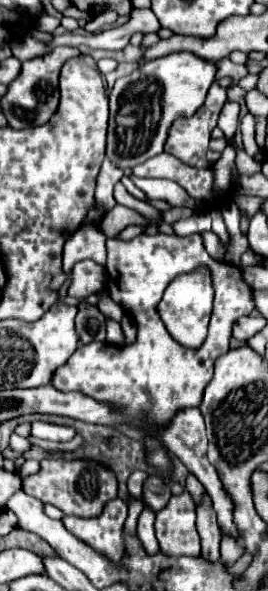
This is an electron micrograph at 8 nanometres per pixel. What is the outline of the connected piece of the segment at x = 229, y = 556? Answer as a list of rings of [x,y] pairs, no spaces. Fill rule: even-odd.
[[[222,536],[222,544],[220,544],[220,560],[224,560],[224,564],[234,564],[238,558],[240,558],[240,554],[242,552],[246,552],[244,550],[244,546],[242,544],[236,544],[236,538],[232,538],[232,536]]]

